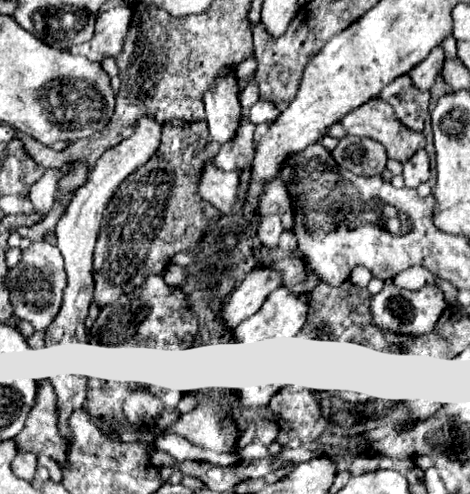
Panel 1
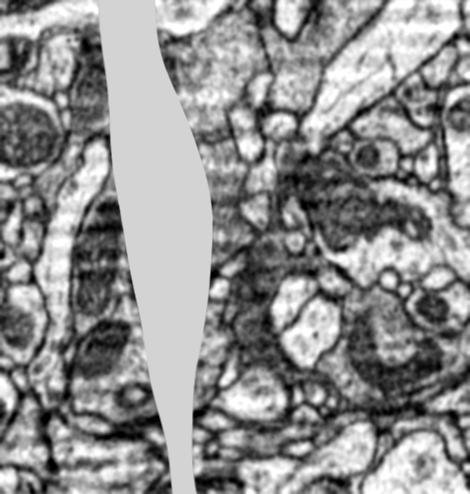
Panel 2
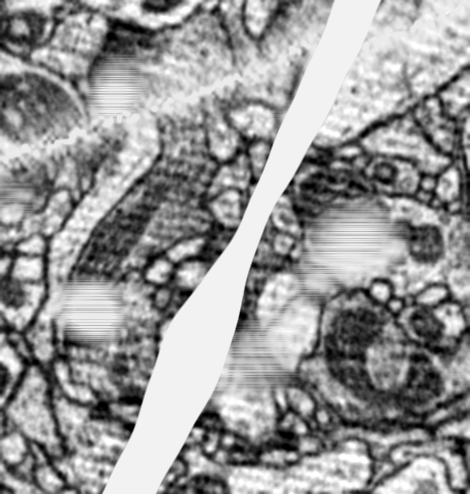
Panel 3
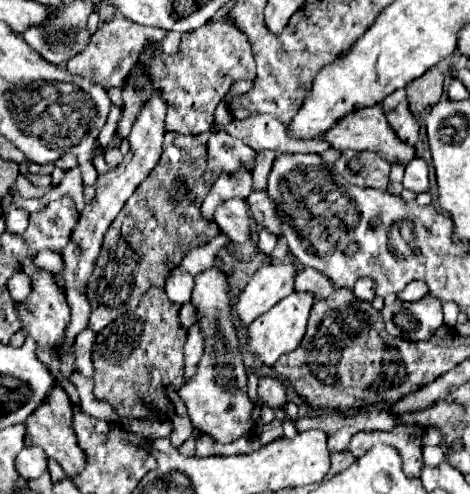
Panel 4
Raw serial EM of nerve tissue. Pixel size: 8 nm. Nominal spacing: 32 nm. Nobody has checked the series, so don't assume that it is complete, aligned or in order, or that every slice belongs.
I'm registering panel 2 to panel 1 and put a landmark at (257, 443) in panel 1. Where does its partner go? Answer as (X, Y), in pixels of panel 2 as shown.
(306, 407)

